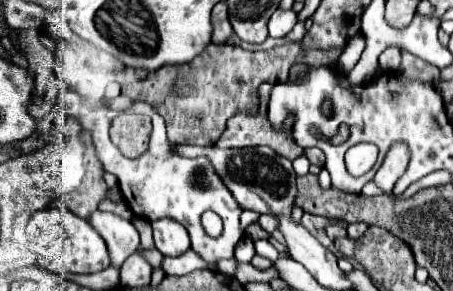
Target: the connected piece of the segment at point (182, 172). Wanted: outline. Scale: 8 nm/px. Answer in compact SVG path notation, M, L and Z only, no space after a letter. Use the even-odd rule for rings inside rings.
M134 102L128 110L122 110L122 112L110 110L106 106L96 106L90 110L82 110L78 114L78 122L82 124L82 128L88 128L92 132L94 144L98 150L98 158L104 164L106 172L116 174L130 210L136 216L146 218L150 222L160 220L160 218L174 218L180 224L184 224L190 234L190 240L192 240L192 250L196 250L208 264L216 264L218 258L234 258L234 248L240 242L240 238L244 236L244 232L240 230L242 208L238 206L234 196L230 196L228 188L222 184L220 176L214 172L214 166L210 164L210 160L206 160L206 156L182 158L182 156L172 154L170 142L166 136L166 128L164 128L164 120L158 112L154 112L154 108L150 104ZM122 112L152 114L150 116L152 118L150 144L148 144L148 150L138 158L126 158L110 140L108 130L112 124L112 116L118 116ZM206 210L214 210L224 222L224 232L218 238L210 238L200 224L200 216Z

